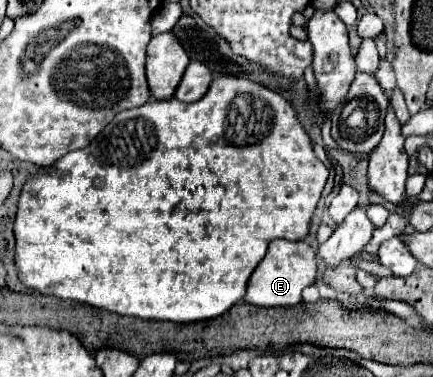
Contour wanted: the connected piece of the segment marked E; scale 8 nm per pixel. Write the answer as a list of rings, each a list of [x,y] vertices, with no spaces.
[[[271,241],[267,255],[257,265],[249,279],[245,301],[259,307],[293,307],[301,303],[301,293],[305,287],[317,281],[317,261],[315,251],[305,241]]]

